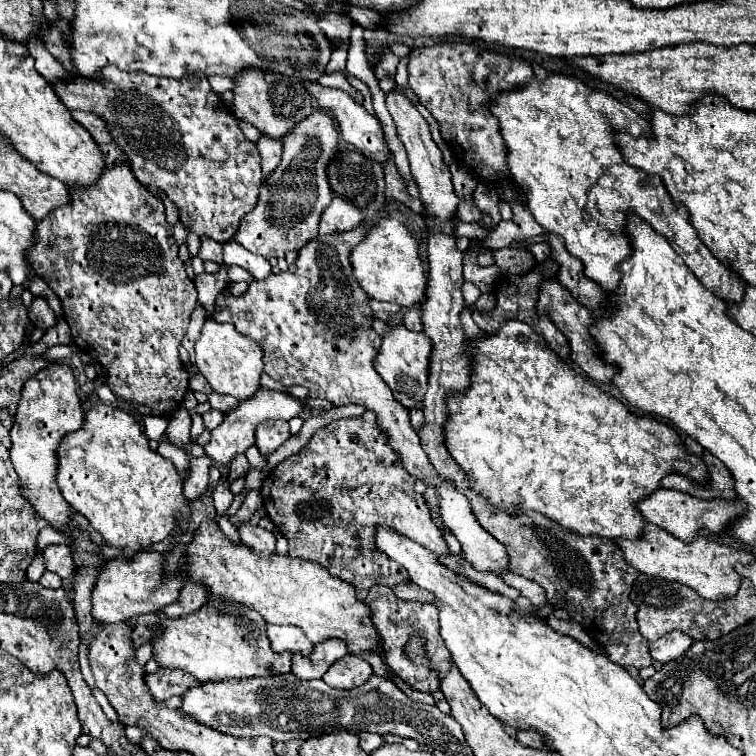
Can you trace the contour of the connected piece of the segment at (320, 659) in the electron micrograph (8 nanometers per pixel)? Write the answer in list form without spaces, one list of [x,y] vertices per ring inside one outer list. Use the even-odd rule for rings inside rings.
[[[324,640],[314,646],[310,656],[294,654],[292,658],[292,674],[300,680],[312,680],[312,678],[322,678],[324,672],[342,656],[346,656],[346,646],[340,640]]]

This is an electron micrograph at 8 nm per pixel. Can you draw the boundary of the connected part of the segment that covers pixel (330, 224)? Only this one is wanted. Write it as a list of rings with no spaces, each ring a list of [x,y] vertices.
[[[334,198],[330,206],[324,210],[320,218],[320,230],[318,236],[326,234],[338,234],[338,232],[350,232],[362,222],[362,212],[346,202],[344,198]]]

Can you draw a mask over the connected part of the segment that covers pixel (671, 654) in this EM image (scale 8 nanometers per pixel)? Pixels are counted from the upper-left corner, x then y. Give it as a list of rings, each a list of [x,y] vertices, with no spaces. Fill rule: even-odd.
[[[674,630],[674,632],[668,632],[666,636],[662,636],[660,640],[652,642],[650,654],[654,660],[666,664],[666,662],[672,662],[674,658],[682,656],[690,646],[692,646],[692,640],[686,634]]]

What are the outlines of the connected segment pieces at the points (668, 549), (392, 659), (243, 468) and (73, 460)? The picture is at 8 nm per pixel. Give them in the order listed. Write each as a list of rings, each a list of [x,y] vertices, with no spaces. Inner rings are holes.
[[[646,524],[646,532],[638,540],[618,540],[618,546],[624,552],[624,558],[630,566],[634,566],[642,574],[650,574],[664,580],[676,580],[680,584],[690,586],[702,598],[708,600],[726,600],[734,596],[740,588],[742,576],[734,570],[736,562],[746,560],[746,552],[732,550],[716,540],[698,536],[694,542],[686,544],[674,538],[670,532],[658,528],[656,524]]]
[[[382,584],[374,586],[368,594],[368,598],[364,600],[370,610],[372,610],[372,620],[378,628],[378,632],[382,634],[384,640],[384,650],[386,650],[386,664],[412,688],[420,690],[420,692],[434,692],[440,688],[440,682],[444,678],[444,674],[448,674],[450,664],[452,664],[451,654],[446,648],[442,637],[440,636],[440,626],[438,618],[438,610],[434,604],[426,604],[426,602],[408,602],[408,600],[400,600],[398,596],[394,596],[394,592]],[[412,636],[420,636],[426,640],[426,650],[428,650],[428,658],[432,658],[432,668],[428,666],[420,666],[414,664],[408,656],[406,656],[406,642]]]
[[[242,454],[242,456],[236,456],[236,458],[234,458],[234,462],[230,464],[228,484],[232,484],[232,480],[236,480],[236,478],[244,478],[244,476],[248,474],[248,470],[250,470],[250,464],[248,464],[246,456],[244,456],[244,454]]]
[[[94,404],[86,414],[84,426],[78,432],[68,434],[60,446],[56,482],[62,496],[74,512],[88,520],[88,524],[104,538],[108,546],[122,550],[124,560],[132,560],[138,552],[148,550],[156,542],[162,542],[176,526],[190,518],[192,512],[188,508],[188,500],[182,494],[184,480],[180,472],[170,460],[162,458],[148,446],[146,434],[128,412],[122,412],[116,406]]]

